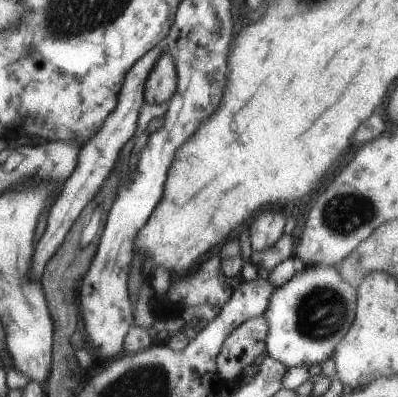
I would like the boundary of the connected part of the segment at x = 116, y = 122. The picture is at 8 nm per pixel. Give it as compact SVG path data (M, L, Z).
M161 41L153 49L144 53L131 66L131 69L126 73L115 109L107 116L97 135L80 147L75 171L73 171L69 179L64 181L63 191L61 191L59 199L55 201L55 205L51 207L51 213L47 217L49 219L47 229L41 235L39 243L35 245L35 257L33 257L33 267L31 267L31 277L33 279L39 279L41 277L43 267L47 265L47 261L51 259L51 255L55 253L55 249L63 243L67 231L71 229L71 225L75 223L75 219L79 217L79 213L83 211L83 207L93 199L93 195L97 193L97 189L108 178L110 171L115 167L120 157L120 150L123 145L134 135L135 130L139 126L138 115L141 106L145 102L144 93L148 75L151 73L155 62L163 53L165 53L165 44L164 41Z

